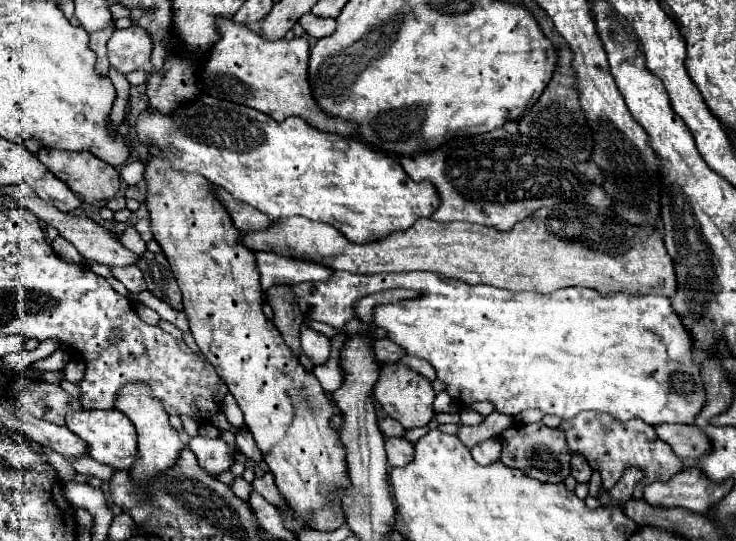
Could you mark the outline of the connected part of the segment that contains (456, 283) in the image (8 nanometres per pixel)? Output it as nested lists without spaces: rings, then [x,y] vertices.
[[[334,271],[333,276],[327,282],[303,282],[303,284],[295,284],[293,292],[297,296],[299,308],[305,314],[307,320],[319,320],[325,322],[329,326],[345,326],[351,318],[355,318],[353,312],[353,302],[357,298],[375,294],[379,290],[389,290],[389,288],[413,288],[419,290],[423,296],[415,298],[415,300],[401,300],[397,304],[389,304],[389,306],[379,306],[375,308],[375,326],[381,326],[389,332],[389,340],[395,340],[395,344],[399,344],[407,354],[425,358],[435,370],[437,370],[437,378],[441,382],[447,384],[447,392],[449,396],[459,404],[465,402],[481,402],[481,400],[489,400],[495,404],[497,412],[507,414],[507,416],[517,416],[519,412],[527,410],[527,408],[539,408],[545,414],[555,414],[561,416],[563,420],[569,420],[573,416],[577,416],[583,410],[595,410],[595,412],[605,412],[611,414],[615,420],[631,420],[631,418],[639,418],[651,426],[663,424],[663,422],[677,422],[677,424],[695,424],[695,416],[701,412],[701,408],[705,406],[705,386],[701,380],[701,368],[699,364],[695,364],[695,356],[693,356],[693,340],[691,334],[687,332],[687,328],[683,328],[683,322],[679,320],[679,316],[675,316],[675,310],[671,308],[671,302],[663,296],[625,296],[625,294],[613,294],[613,296],[599,296],[597,292],[589,290],[589,288],[561,288],[555,290],[553,294],[537,294],[537,292],[509,292],[509,290],[501,290],[495,286],[471,286],[465,284],[461,280],[455,278],[445,278],[441,274],[433,274],[433,272],[407,272],[407,274],[371,274],[371,276],[363,276],[363,274],[349,274],[349,272]]]

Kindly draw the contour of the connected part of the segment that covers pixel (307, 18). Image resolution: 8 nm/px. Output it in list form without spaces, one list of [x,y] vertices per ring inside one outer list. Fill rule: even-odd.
[[[311,12],[305,14],[305,16],[299,20],[299,24],[301,24],[303,30],[307,32],[307,36],[311,36],[311,38],[315,38],[315,40],[325,38],[325,36],[331,36],[331,34],[335,32],[335,28],[337,28],[337,22],[335,22],[333,18],[311,16]]]

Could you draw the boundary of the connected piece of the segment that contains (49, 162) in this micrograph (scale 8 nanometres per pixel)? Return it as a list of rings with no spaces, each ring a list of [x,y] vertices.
[[[41,148],[37,158],[59,178],[63,180],[75,194],[79,194],[85,204],[95,204],[101,200],[111,200],[117,190],[119,190],[119,172],[105,164],[103,160],[97,160],[93,154],[87,152],[65,152],[65,150],[55,150],[55,148]]]

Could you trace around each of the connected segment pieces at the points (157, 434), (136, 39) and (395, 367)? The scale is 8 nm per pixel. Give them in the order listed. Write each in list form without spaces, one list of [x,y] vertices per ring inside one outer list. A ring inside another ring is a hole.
[[[125,384],[119,390],[119,396],[115,400],[115,408],[121,410],[123,414],[127,414],[129,420],[133,422],[133,426],[137,428],[139,456],[131,468],[131,476],[135,482],[147,484],[157,472],[167,470],[177,462],[179,452],[183,450],[179,434],[177,434],[177,430],[171,428],[169,416],[165,412],[163,404],[159,404],[159,400],[155,400],[155,396],[151,396],[151,388],[147,384]]]
[[[131,26],[127,30],[115,30],[115,34],[107,42],[109,62],[123,74],[133,70],[153,72],[151,50],[153,50],[151,38],[139,26]]]
[[[401,362],[381,364],[381,374],[379,374],[373,396],[393,420],[399,420],[403,424],[403,428],[427,426],[429,420],[435,416],[433,408],[431,408],[431,404],[435,400],[435,390],[431,386],[431,382]]]

